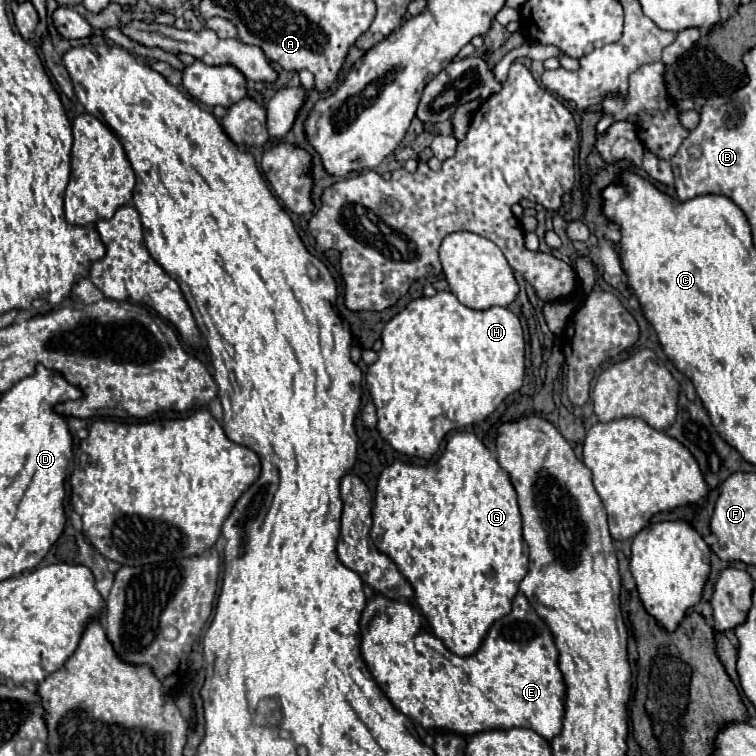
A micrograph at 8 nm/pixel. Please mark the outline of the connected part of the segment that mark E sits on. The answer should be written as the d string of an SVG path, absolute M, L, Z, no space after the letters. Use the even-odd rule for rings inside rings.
M517 593L513 599L513 611L489 629L481 649L465 659L447 651L445 645L429 633L423 615L415 607L391 601L383 595L369 599L361 615L361 637L361 655L377 685L397 711L417 721L425 729L445 729L459 735L473 735L491 729L523 727L535 731L547 741L561 733L561 721L565 715L565 685L563 673L559 669L559 651L555 647L551 629L535 613L533 605L523 593Z

